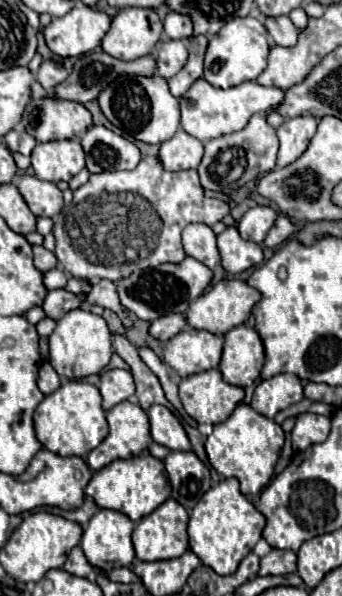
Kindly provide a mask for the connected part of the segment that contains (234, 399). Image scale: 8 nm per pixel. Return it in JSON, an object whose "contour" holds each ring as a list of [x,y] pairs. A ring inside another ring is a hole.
{"contour":[[[218,368],[182,378],[180,400],[190,418],[198,424],[224,422],[244,400],[244,390],[224,382]]]}

